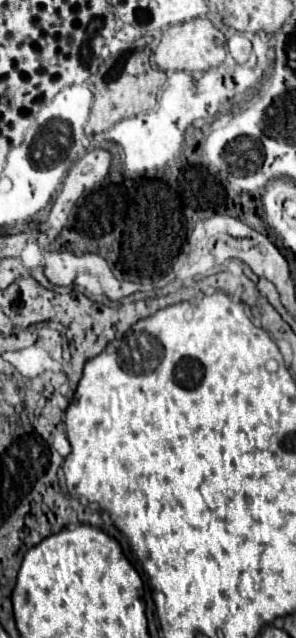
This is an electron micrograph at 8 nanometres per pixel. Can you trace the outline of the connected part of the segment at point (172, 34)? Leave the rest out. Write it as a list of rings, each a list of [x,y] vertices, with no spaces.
[[[195,18],[185,24],[171,26],[155,48],[155,64],[161,70],[207,70],[219,66],[227,56],[227,38],[221,30],[213,26],[209,18]]]

